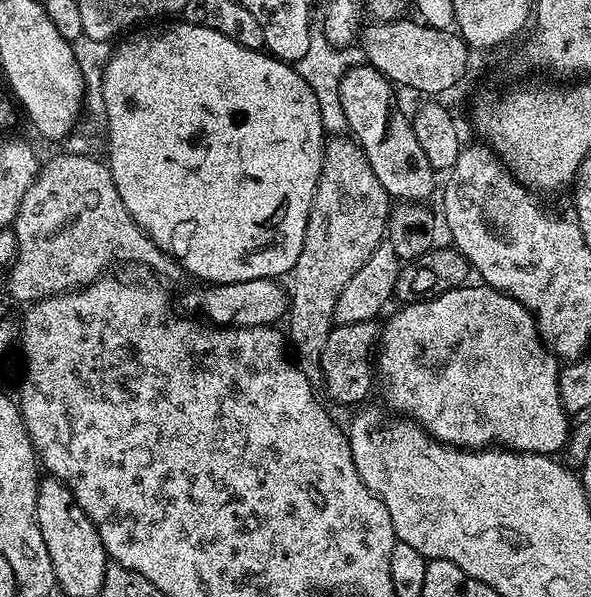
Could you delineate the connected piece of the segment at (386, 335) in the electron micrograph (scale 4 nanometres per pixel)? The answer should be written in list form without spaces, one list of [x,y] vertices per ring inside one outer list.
[[[465,284],[450,292],[442,292],[437,298],[423,298],[421,302],[407,303],[388,323],[383,323],[378,339],[378,382],[384,385],[384,398],[401,415],[420,423],[438,442],[458,446],[466,450],[477,448],[507,448],[527,454],[556,456],[567,447],[570,437],[570,415],[565,412],[558,392],[558,376],[561,363],[545,346],[536,326],[536,317],[518,300],[483,284]]]

